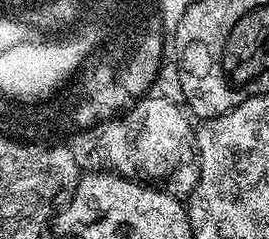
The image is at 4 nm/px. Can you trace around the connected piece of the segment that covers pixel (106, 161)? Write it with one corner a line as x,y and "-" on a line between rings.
151,97
141,98
120,116
108,119
98,130
92,128
72,135
75,164
81,172
116,172
123,178
160,188
166,194
187,196
199,180
194,123
189,123
190,115
171,99

